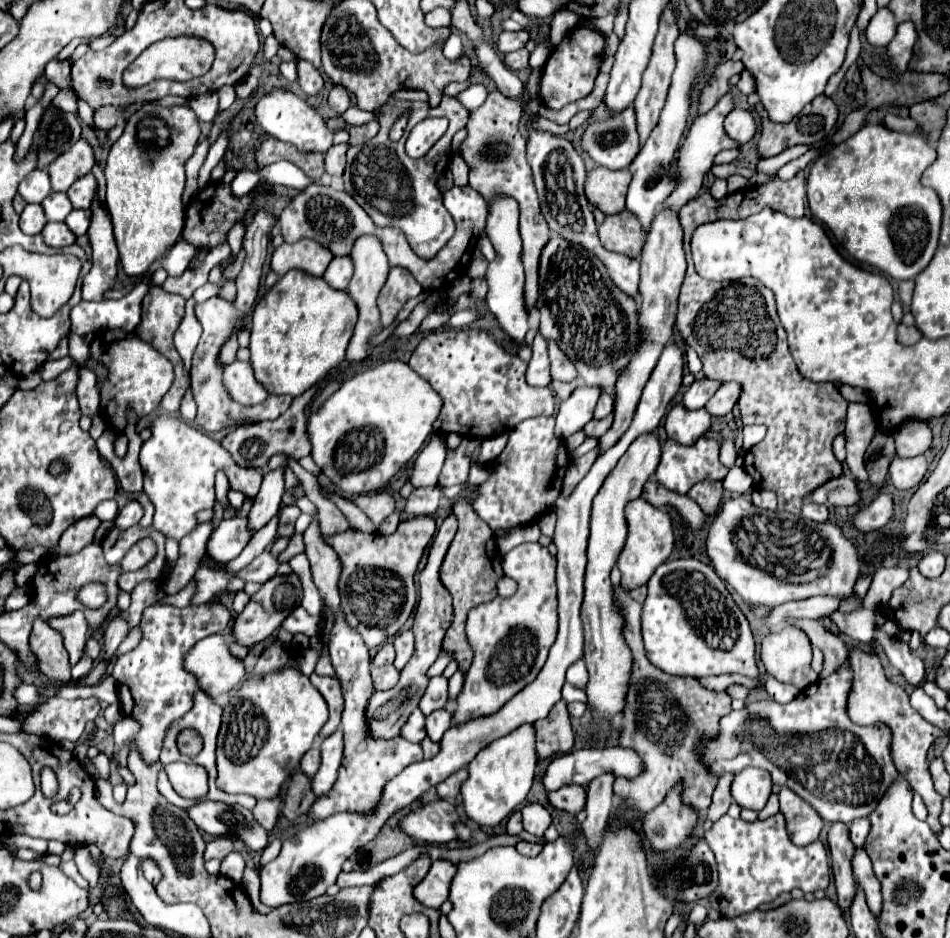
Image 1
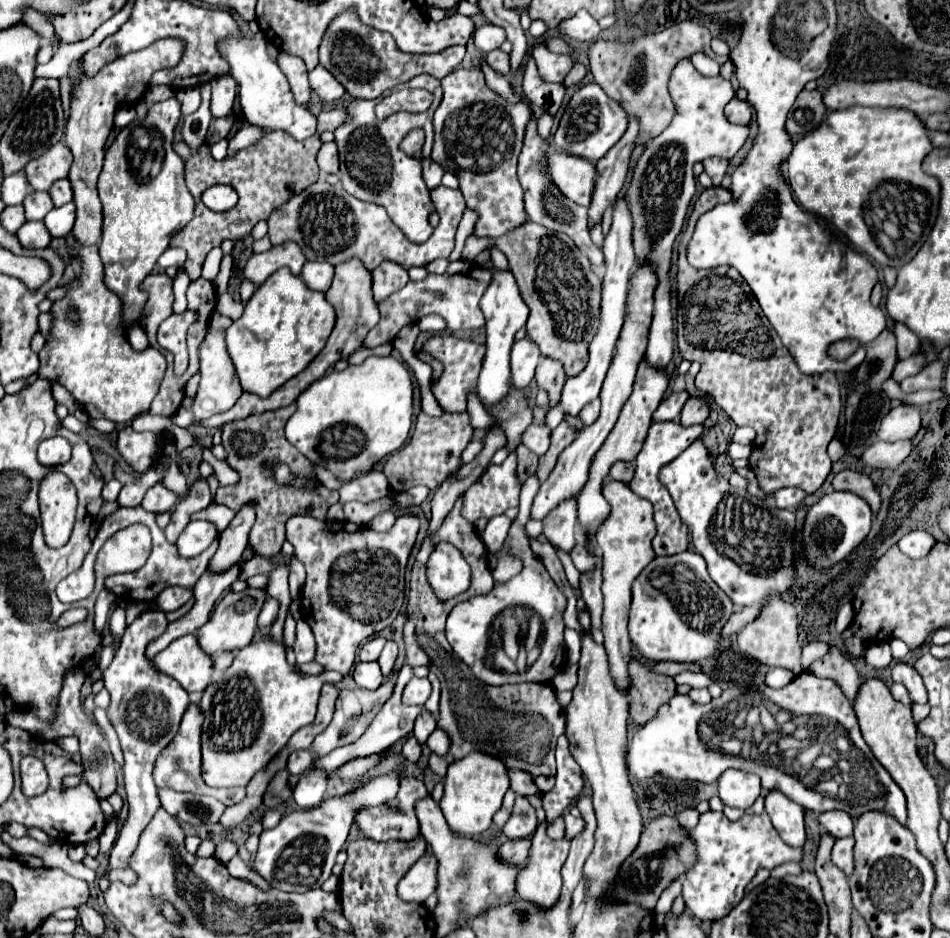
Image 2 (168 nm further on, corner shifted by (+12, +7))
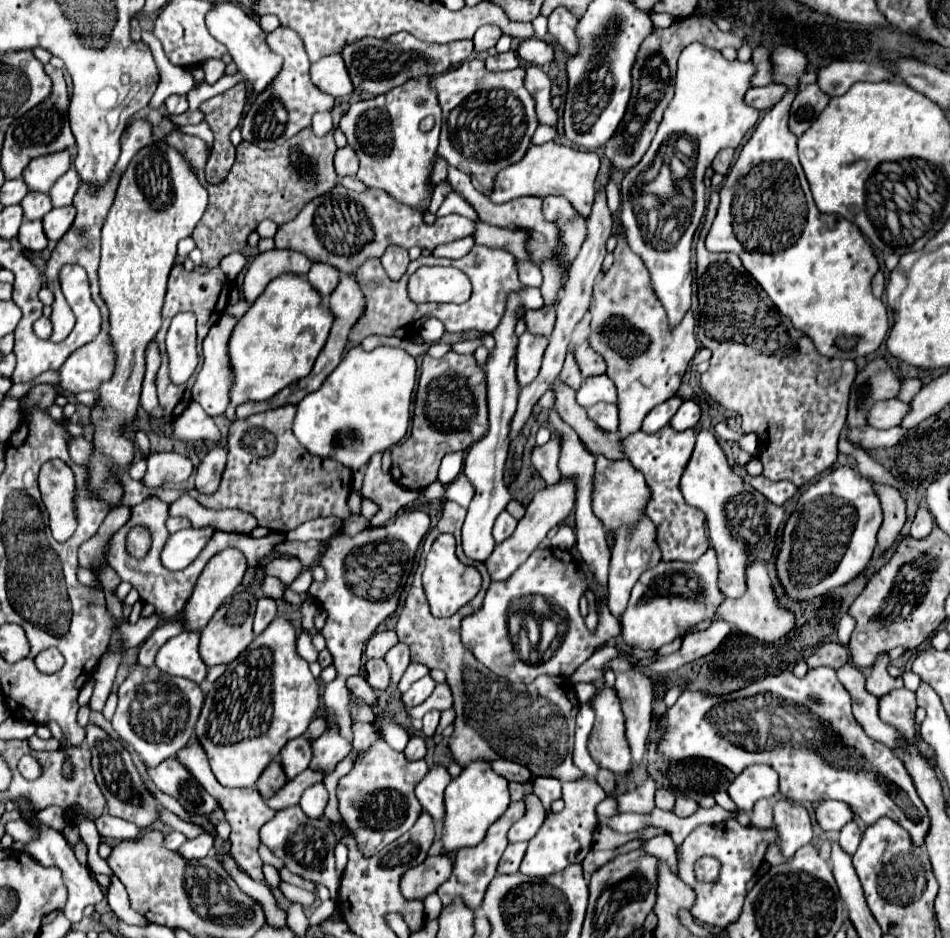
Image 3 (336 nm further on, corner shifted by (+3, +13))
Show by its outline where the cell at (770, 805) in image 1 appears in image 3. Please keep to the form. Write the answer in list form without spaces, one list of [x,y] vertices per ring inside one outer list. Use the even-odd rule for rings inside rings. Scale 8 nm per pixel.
[[[759,799],[751,811],[751,823],[757,827],[771,827],[773,825],[773,809],[769,799]]]

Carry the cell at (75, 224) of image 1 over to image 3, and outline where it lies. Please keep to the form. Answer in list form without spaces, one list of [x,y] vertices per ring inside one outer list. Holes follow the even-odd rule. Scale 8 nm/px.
[[[73,205],[61,207],[61,209],[57,209],[57,207],[51,209],[49,215],[43,219],[43,229],[45,229],[47,239],[59,241],[59,239],[65,235],[65,231],[71,227],[75,213],[77,213],[77,211],[73,209]]]

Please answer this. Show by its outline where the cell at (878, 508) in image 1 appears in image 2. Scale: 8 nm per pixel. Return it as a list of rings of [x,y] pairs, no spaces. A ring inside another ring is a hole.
[[[830,491],[820,501],[816,501],[804,519],[804,527],[800,531],[802,535],[802,547],[806,551],[806,561],[814,569],[832,569],[834,565],[842,563],[850,557],[850,553],[866,539],[872,525],[872,511],[864,499],[850,491]],[[832,517],[840,521],[840,525],[832,525]]]

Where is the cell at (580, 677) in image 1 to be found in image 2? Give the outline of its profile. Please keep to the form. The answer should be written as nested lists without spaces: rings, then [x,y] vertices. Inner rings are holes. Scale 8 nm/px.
[[[566,629],[564,637],[566,637],[566,659],[568,659],[568,663],[578,663],[580,661],[580,649],[582,649],[580,635],[574,629]]]

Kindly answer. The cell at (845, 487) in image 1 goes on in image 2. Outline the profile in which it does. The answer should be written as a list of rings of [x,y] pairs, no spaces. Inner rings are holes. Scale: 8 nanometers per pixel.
[[[840,471],[836,477],[834,477],[834,489],[838,491],[852,491],[856,493],[858,497],[862,497],[870,507],[872,507],[872,513],[876,515],[878,509],[880,509],[880,491],[876,489],[876,485],[872,483],[872,479],[864,473],[858,473],[858,471]]]

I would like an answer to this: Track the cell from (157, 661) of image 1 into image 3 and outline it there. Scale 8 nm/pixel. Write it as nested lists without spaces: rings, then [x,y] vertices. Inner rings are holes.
[[[137,663],[129,667],[129,675],[119,685],[117,693],[119,705],[113,715],[113,729],[141,755],[147,767],[157,767],[189,743],[205,701],[205,693],[197,683],[161,673],[157,667],[139,669]]]

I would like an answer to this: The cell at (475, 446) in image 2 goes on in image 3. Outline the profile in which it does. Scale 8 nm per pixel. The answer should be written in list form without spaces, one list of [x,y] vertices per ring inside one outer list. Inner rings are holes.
[[[463,451],[447,453],[441,461],[441,467],[439,467],[439,481],[441,483],[451,483],[459,475],[461,467],[463,467]]]

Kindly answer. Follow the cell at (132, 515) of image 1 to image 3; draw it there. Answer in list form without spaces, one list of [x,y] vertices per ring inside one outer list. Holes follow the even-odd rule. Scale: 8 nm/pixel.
[[[165,451],[165,453],[153,453],[147,457],[147,471],[141,479],[141,483],[147,489],[161,487],[165,483],[183,483],[193,473],[193,463],[187,455]]]

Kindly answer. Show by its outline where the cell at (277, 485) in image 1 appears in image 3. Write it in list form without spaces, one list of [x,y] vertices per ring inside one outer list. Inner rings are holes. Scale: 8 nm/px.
[[[223,549],[221,553],[217,553],[217,557],[211,557],[209,563],[205,565],[199,581],[197,581],[197,587],[193,591],[193,595],[189,597],[187,605],[185,605],[185,629],[189,631],[199,631],[207,625],[207,621],[213,617],[213,613],[217,611],[217,607],[221,607],[221,603],[233,595],[233,591],[241,585],[243,581],[243,575],[245,575],[245,569],[247,569],[247,561],[245,561],[245,555],[239,551],[239,549]]]

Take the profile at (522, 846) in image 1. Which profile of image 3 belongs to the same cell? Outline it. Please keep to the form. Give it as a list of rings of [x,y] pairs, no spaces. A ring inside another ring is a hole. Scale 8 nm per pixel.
[[[509,843],[501,861],[499,861],[499,867],[497,867],[497,873],[499,875],[513,875],[519,871],[519,865],[521,865],[521,857],[525,857],[525,849],[527,849],[527,843]]]

